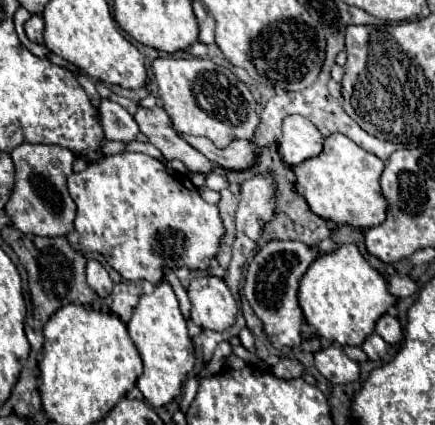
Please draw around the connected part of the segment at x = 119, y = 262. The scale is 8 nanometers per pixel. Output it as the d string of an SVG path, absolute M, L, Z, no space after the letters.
M117 153L81 173L73 173L69 177L69 193L77 203L75 229L67 235L73 249L101 253L129 281L151 281L155 277L153 283L159 283L165 267L207 269L225 233L217 205L203 201L191 179L187 187L177 171L167 169L145 153Z

